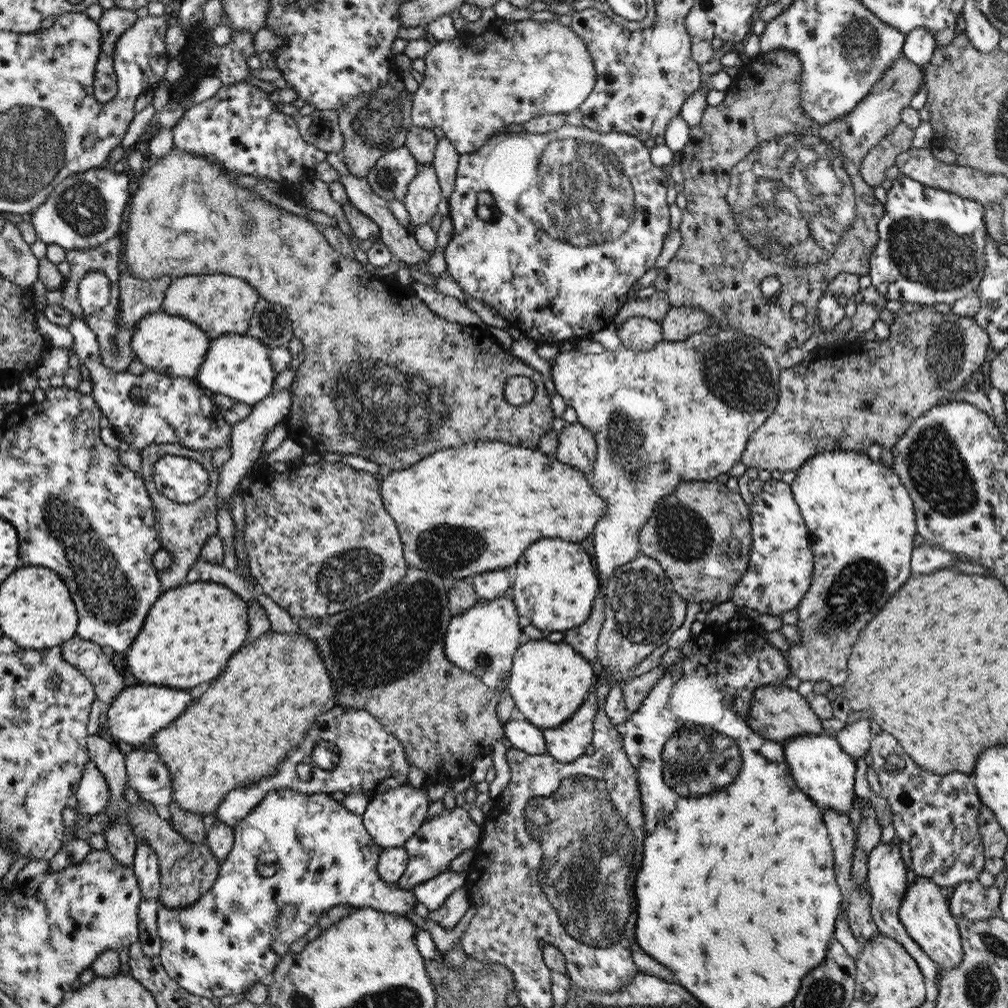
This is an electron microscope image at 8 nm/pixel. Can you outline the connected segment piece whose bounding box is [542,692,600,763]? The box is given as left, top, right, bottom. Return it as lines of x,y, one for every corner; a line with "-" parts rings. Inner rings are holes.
596,692
589,693
582,706
562,726
543,730
547,754
562,763
583,756
593,742
594,715
598,713

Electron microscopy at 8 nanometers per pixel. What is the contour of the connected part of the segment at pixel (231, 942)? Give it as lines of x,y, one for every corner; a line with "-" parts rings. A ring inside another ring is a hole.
290,789
272,790
272,792
266,794
266,798
262,801
249,817
233,826
235,834
234,846
230,849
228,857
220,862
220,876
210,892
200,897
194,904
181,909
172,909
172,907
167,907
160,901
157,902
157,926
161,940
161,953
158,956
158,960
165,967
170,978
175,979
190,993
196,993
204,998
220,998
221,996
230,996
230,994
249,990
254,984
260,982
266,974
273,972
281,962
281,958
289,952
289,946
299,938
304,937
308,929
316,924
318,918
325,914
326,910
333,909
334,906
346,904
352,907
374,908
386,913
404,915
406,912
410,912
410,910
414,911
416,902
419,902
412,891
400,888
397,886
397,883
388,884
381,880
380,872
376,872
380,845
374,842
372,836
368,834
366,827
362,826
362,818
349,811
343,802
337,802
329,794
308,794

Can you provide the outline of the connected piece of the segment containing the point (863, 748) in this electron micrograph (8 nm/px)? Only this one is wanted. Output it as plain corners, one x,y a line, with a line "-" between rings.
864,718
846,723
846,725
834,737
838,745
845,751
854,762
864,759
870,751
872,743
872,728
870,722

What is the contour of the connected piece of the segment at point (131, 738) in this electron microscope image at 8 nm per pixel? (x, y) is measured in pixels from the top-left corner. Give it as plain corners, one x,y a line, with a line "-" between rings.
148,684
125,686
108,708
108,730
118,741
132,746
144,744
158,731
165,729
172,721
182,716
182,713
186,712
186,706
194,700
196,698
193,698
190,692
170,687

